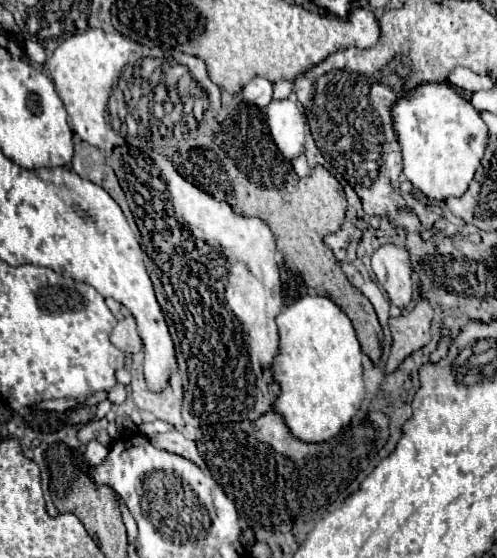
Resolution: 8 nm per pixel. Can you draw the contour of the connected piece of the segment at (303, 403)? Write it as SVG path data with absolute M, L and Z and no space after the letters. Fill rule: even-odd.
M306 295L282 309L276 325L280 331L280 353L272 373L282 387L282 395L274 407L298 439L324 443L350 423L364 399L362 349L354 327L332 299L320 295Z

